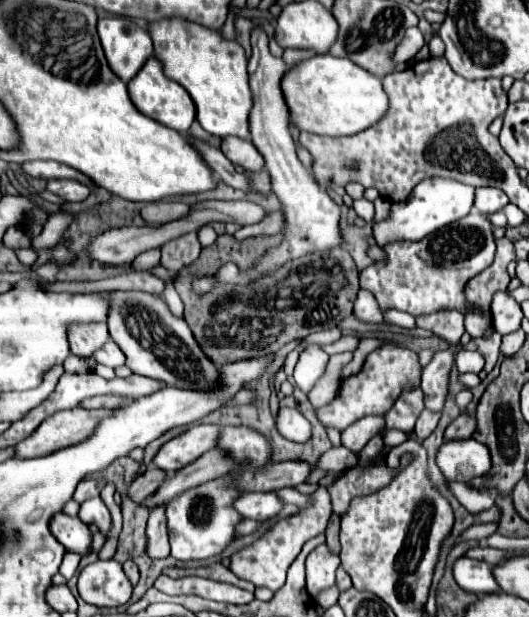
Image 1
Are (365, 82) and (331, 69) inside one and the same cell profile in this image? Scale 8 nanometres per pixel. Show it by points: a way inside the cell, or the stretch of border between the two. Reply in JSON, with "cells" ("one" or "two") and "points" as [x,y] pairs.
{"cells":"one","points":[[348,82]]}

